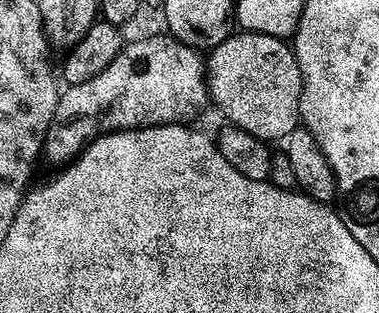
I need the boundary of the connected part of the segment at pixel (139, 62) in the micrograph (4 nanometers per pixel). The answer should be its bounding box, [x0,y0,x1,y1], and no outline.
[44,34,208,168]

